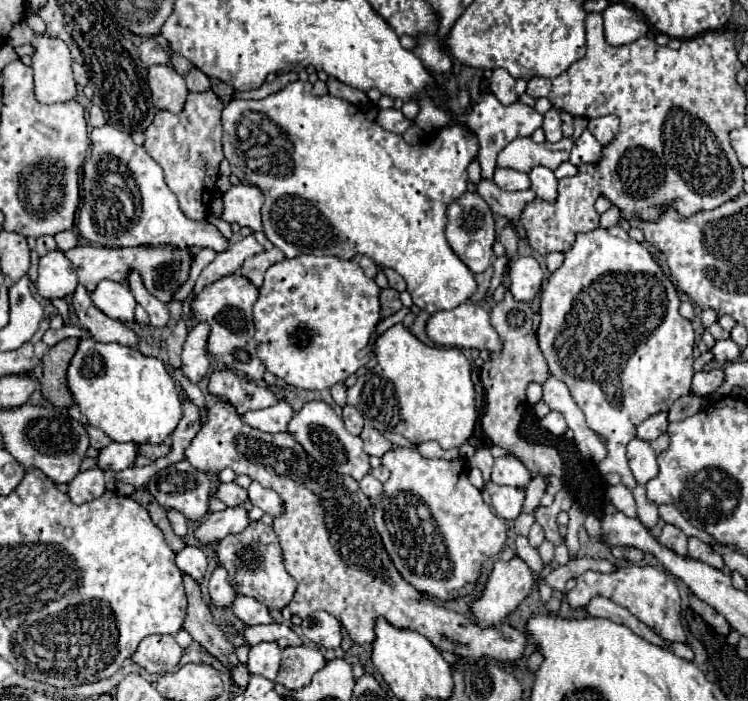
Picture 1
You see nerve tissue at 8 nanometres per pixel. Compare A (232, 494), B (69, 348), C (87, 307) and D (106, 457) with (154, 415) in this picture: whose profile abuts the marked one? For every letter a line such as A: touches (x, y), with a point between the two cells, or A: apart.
A: apart
B: touches (67, 372)
C: touches (111, 342)
D: touches (125, 442)

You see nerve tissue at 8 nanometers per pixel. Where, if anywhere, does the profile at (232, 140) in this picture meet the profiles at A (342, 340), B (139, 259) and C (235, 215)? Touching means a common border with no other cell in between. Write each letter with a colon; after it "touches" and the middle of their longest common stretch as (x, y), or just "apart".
A: touches (319, 255)
B: apart
C: touches (263, 202)

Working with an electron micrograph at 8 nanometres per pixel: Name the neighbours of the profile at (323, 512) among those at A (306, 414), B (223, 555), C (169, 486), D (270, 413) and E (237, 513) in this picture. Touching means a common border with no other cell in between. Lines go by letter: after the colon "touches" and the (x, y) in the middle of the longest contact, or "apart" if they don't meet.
A: touches (317, 461)
B: touches (284, 565)
C: touches (197, 468)
D: touches (260, 429)
E: apart

